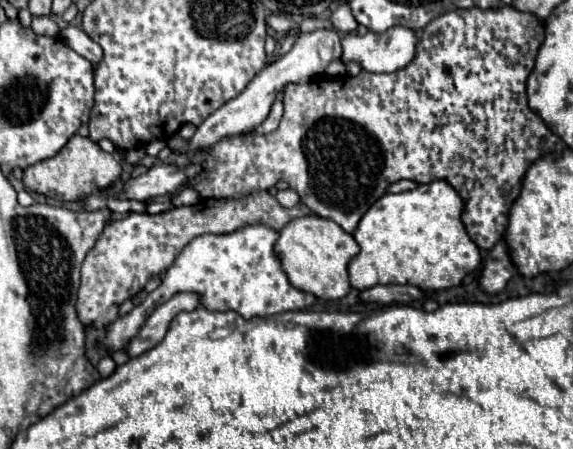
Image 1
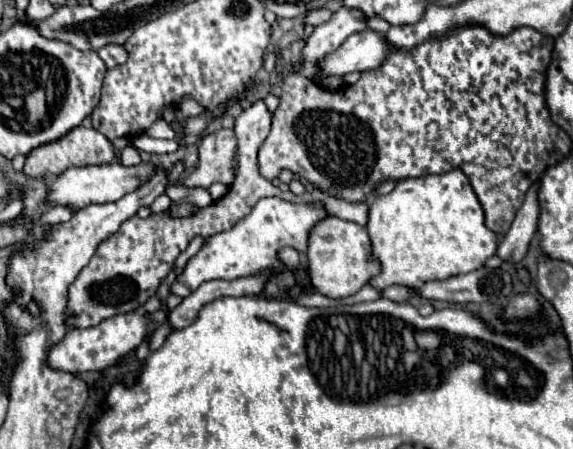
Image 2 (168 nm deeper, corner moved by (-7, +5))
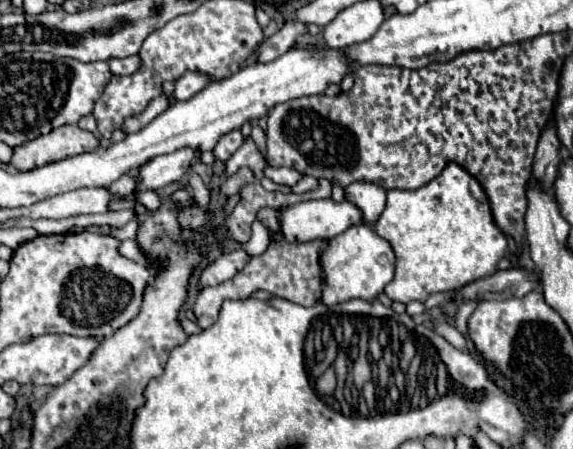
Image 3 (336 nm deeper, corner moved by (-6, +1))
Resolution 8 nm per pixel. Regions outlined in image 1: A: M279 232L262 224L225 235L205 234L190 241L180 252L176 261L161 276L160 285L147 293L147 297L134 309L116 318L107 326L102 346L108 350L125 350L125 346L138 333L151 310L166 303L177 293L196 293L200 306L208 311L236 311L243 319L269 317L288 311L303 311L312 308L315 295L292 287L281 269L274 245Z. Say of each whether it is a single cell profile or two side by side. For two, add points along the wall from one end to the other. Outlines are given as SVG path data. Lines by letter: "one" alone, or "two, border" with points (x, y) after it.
A: one

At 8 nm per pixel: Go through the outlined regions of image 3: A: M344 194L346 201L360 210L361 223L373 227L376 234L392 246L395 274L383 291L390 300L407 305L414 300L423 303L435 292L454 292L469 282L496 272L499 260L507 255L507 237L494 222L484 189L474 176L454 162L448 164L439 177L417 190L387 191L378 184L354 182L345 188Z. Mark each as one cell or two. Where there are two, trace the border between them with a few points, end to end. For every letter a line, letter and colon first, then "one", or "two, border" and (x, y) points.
A: two, border (387, 191), (385, 205), (373, 227)

